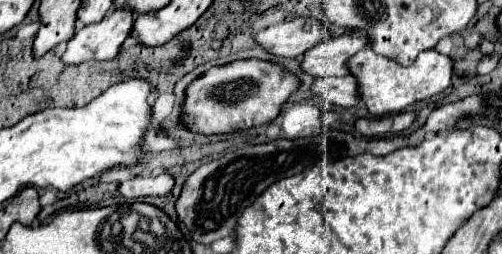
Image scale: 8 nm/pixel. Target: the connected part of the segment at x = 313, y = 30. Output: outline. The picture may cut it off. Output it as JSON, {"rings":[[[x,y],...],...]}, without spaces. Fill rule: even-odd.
{"rings":[[[297,17],[287,23],[267,27],[255,35],[255,43],[275,57],[301,57],[317,41],[329,37],[319,19]]]}

